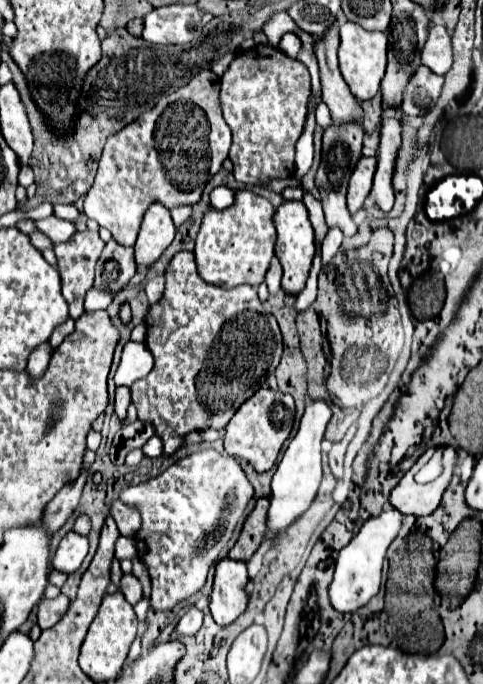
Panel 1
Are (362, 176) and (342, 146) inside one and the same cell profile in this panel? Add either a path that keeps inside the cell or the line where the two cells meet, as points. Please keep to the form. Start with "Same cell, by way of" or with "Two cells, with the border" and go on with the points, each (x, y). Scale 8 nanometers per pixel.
Two cells, with the border (354, 216), (347, 207), (346, 194), (348, 191), (349, 179), (351, 178), (353, 171), (355, 170), (357, 161), (359, 161), (359, 159), (362, 156)

